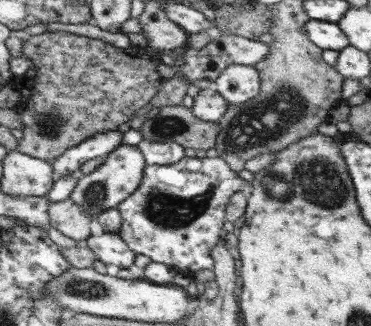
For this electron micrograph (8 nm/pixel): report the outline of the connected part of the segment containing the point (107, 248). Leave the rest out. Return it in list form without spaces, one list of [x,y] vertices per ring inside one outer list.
[[[104,231],[101,235],[91,235],[85,243],[105,265],[116,265],[118,268],[127,269],[136,261],[136,252],[119,233]]]

